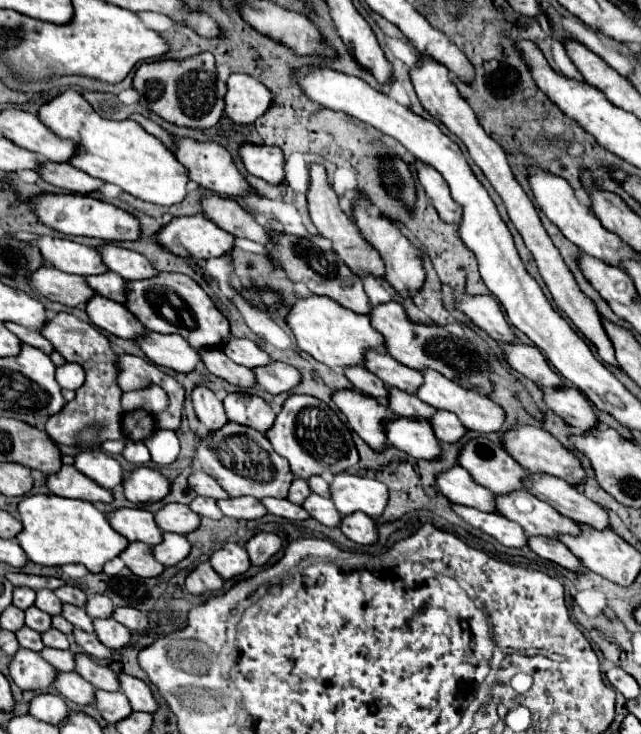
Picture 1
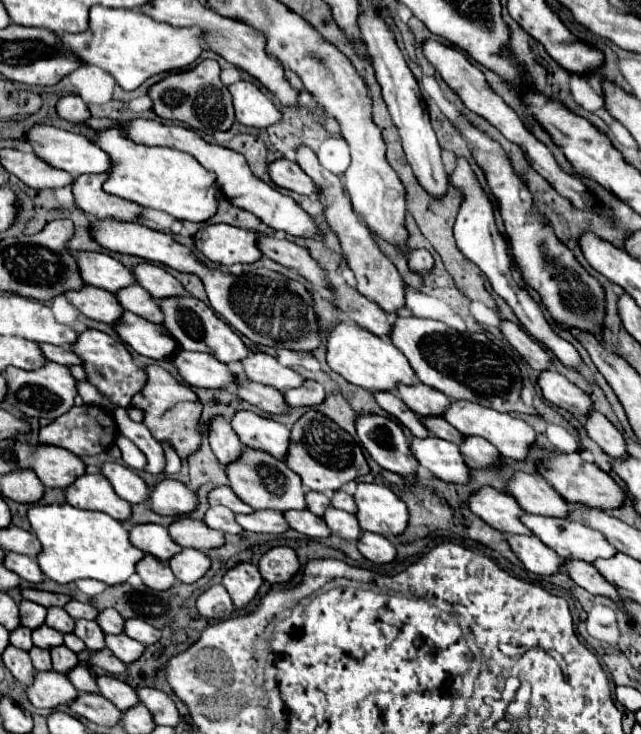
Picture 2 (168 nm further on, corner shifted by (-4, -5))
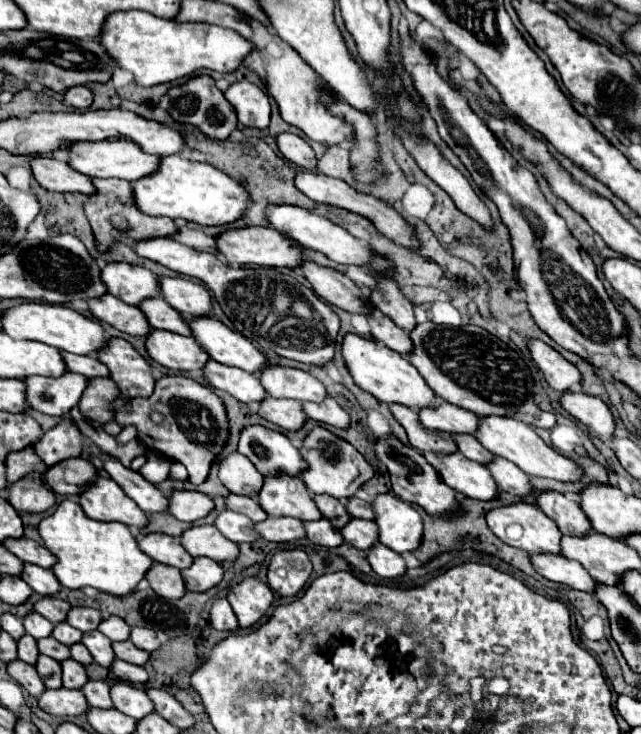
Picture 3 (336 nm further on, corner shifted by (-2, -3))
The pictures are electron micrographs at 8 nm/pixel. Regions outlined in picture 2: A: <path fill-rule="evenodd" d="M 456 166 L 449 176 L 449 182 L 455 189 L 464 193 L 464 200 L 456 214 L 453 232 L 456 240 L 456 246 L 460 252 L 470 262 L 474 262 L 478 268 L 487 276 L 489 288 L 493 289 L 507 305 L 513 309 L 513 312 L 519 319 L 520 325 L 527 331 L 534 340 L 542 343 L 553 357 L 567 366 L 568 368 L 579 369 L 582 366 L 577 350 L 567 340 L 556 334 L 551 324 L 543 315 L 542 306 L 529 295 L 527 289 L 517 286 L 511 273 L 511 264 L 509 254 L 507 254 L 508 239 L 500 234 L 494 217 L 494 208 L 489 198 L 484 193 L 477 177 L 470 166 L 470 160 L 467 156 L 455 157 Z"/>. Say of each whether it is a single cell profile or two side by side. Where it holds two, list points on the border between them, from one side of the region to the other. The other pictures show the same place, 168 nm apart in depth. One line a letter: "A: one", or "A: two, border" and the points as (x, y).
A: one

